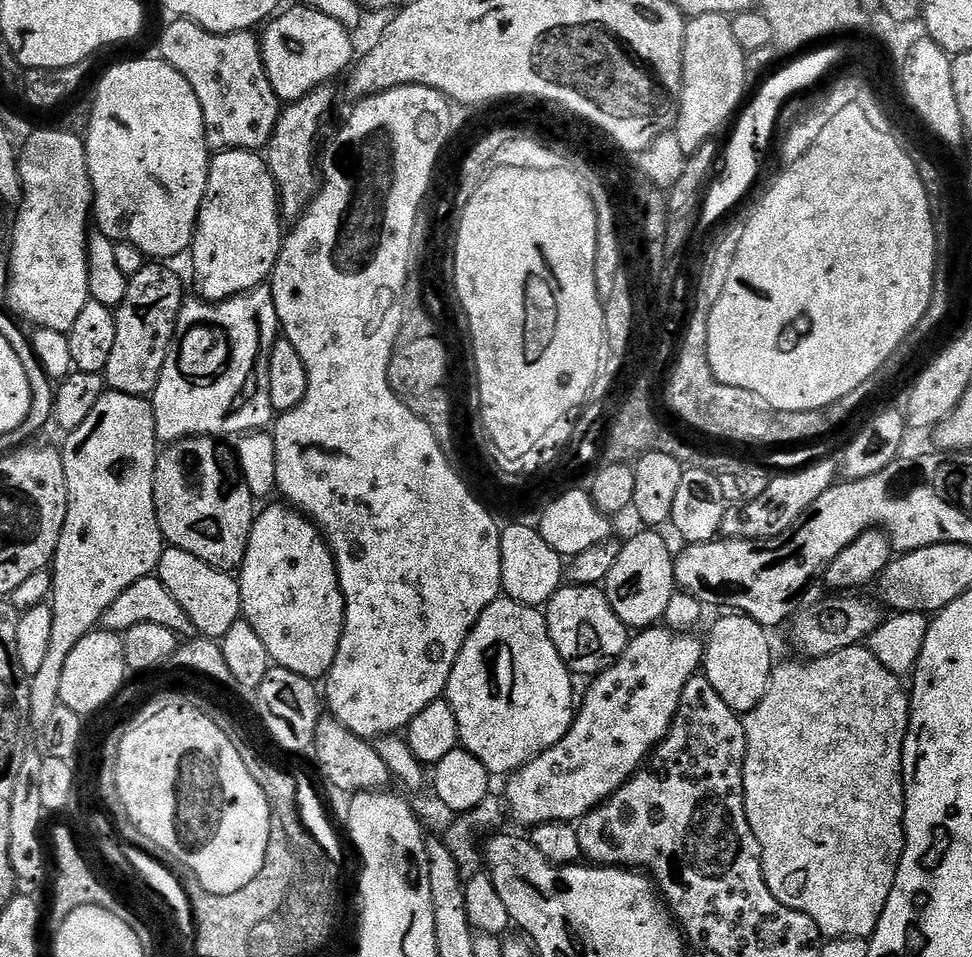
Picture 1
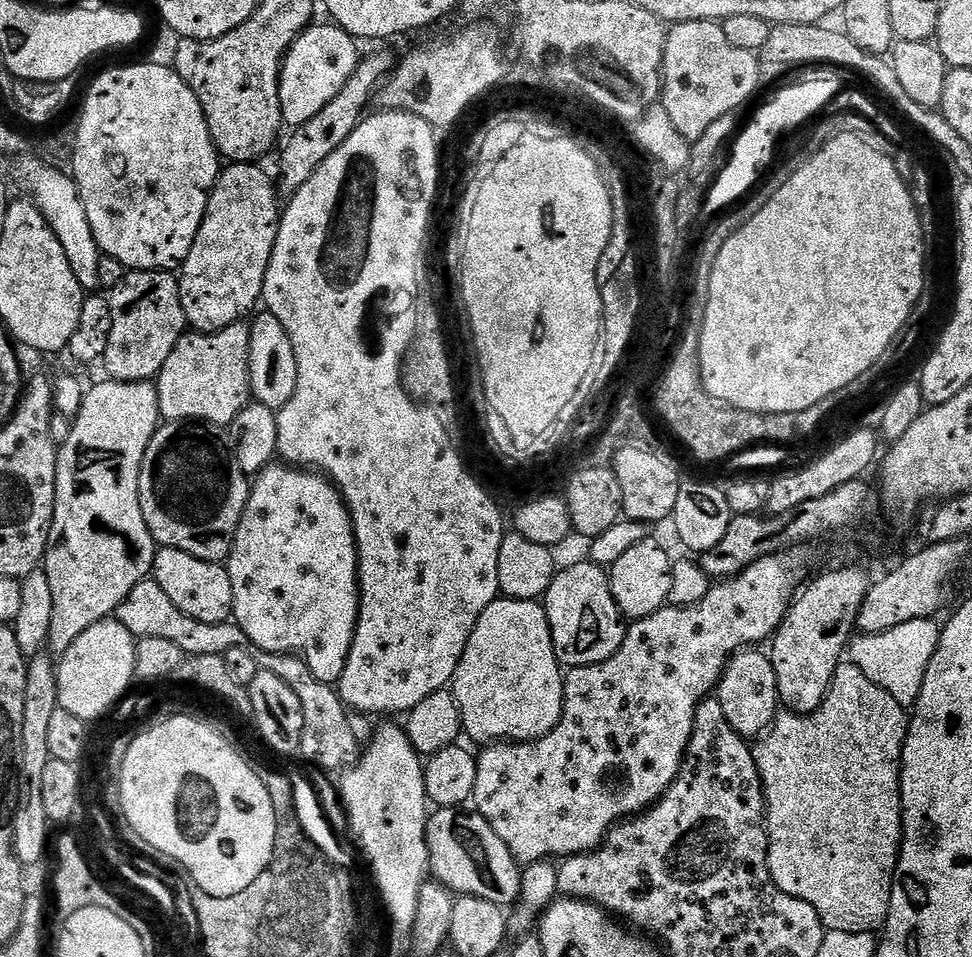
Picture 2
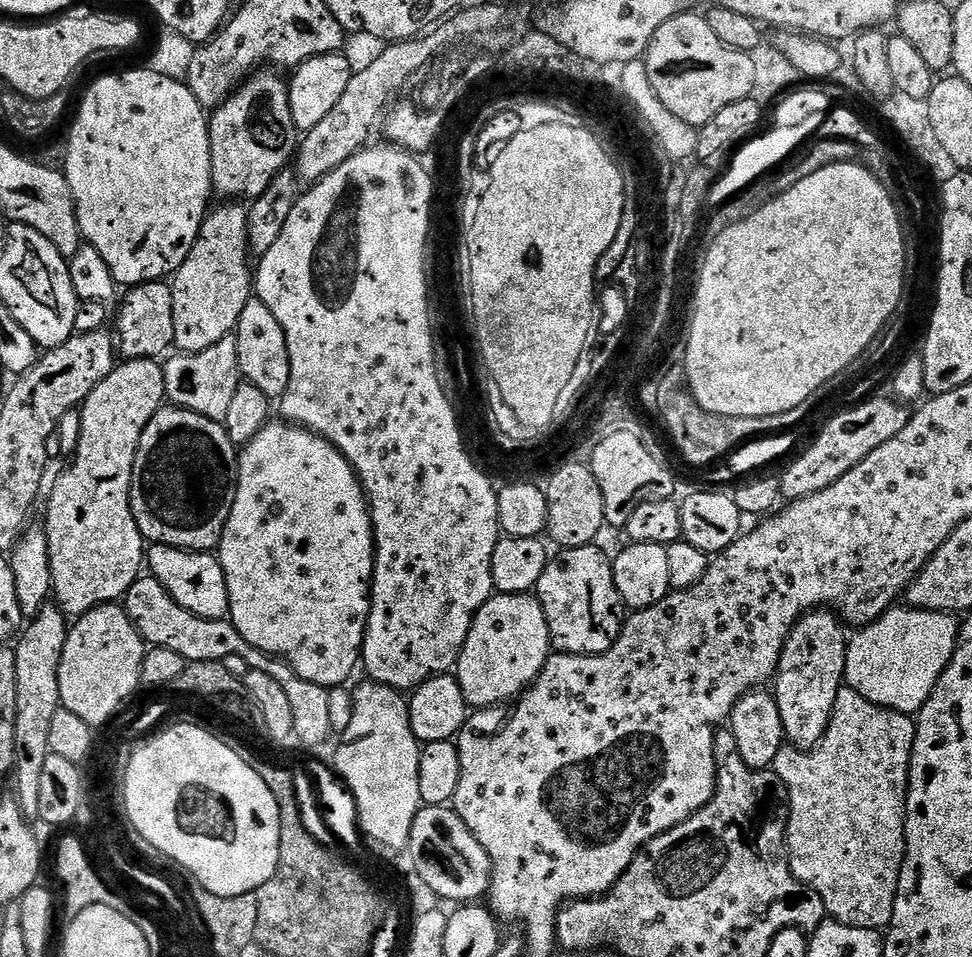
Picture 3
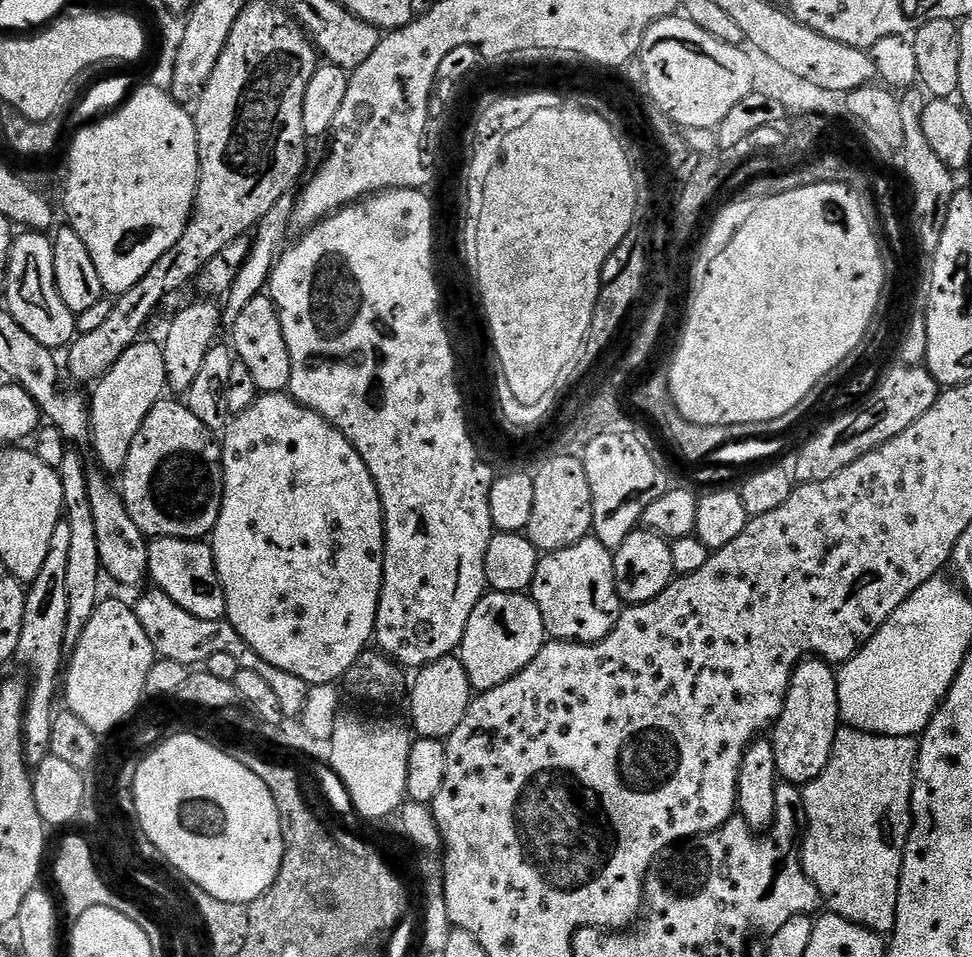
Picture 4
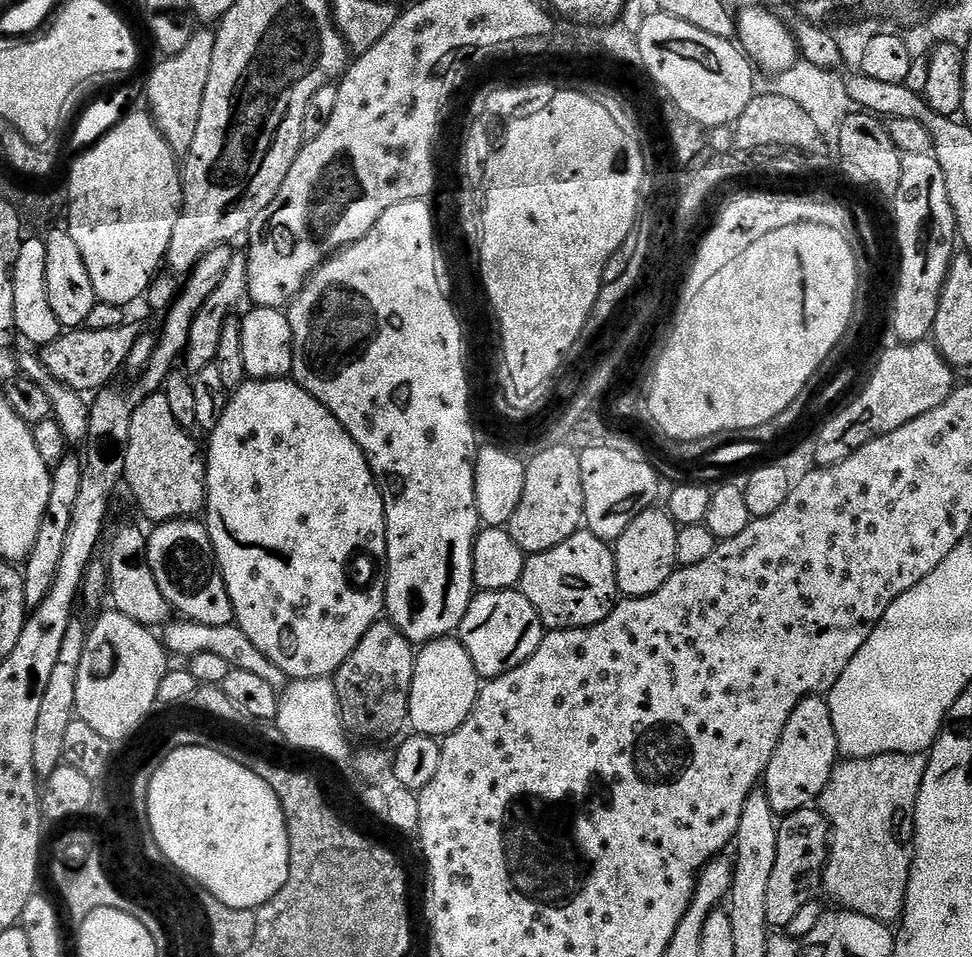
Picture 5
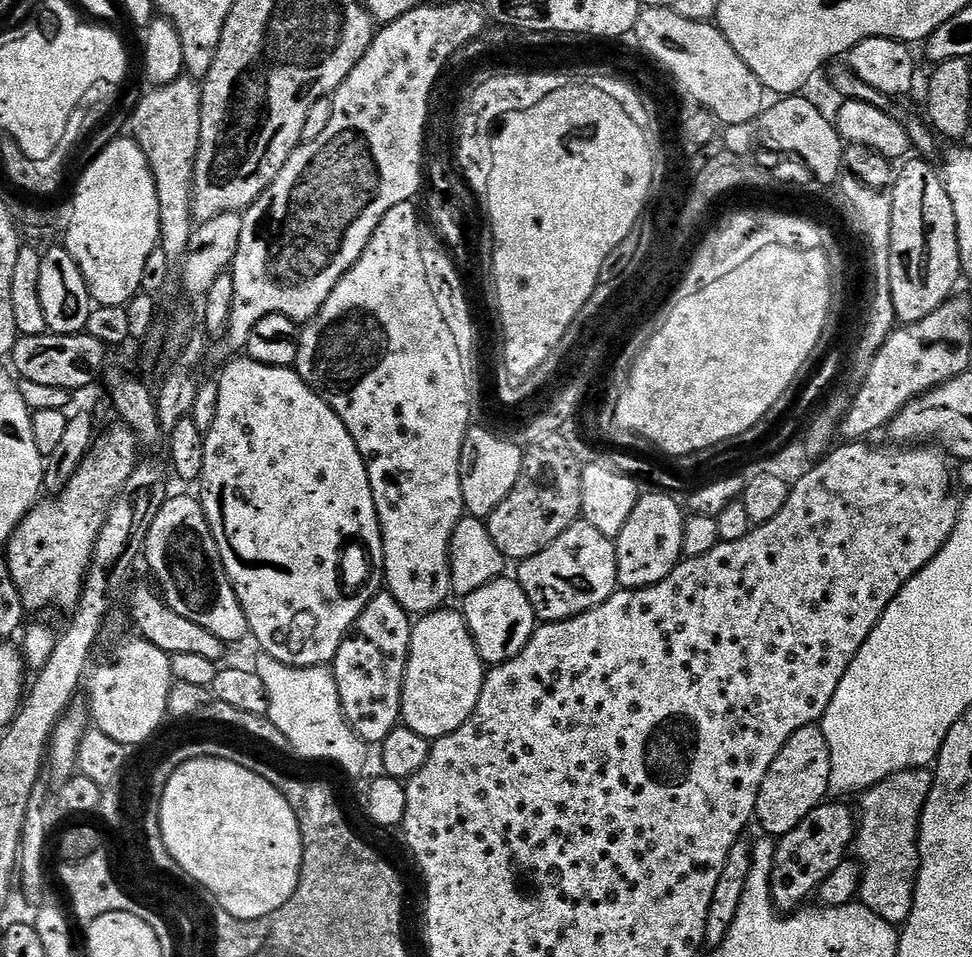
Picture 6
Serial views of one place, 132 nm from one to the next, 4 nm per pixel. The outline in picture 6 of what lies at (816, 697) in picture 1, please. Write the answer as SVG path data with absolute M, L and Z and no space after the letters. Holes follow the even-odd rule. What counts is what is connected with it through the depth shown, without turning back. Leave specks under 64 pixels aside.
M907 768L878 782L859 797L858 827L854 841L854 856L860 865L859 903L865 904L878 918L894 926L902 926L910 918L914 902L916 879L920 873L920 815L932 789L933 773L928 768Z

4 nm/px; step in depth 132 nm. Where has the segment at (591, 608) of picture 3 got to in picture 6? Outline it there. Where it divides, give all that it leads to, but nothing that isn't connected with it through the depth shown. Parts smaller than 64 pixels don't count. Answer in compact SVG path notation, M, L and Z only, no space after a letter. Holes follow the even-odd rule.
M582 518L571 524L558 539L550 542L550 546L546 546L546 550L542 550L542 554L534 554L534 558L519 561L517 568L520 569L514 572L514 578L522 586L536 619L540 622L569 620L606 602L618 591L616 582L618 562L616 561L616 545L613 537L594 530L594 526L590 526Z

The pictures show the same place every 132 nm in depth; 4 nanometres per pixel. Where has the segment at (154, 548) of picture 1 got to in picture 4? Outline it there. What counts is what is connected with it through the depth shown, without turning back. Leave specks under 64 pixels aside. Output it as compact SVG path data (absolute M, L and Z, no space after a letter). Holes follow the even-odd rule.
M147 338L132 344L114 362L111 370L95 381L96 388L90 395L90 411L92 414L91 447L96 447L99 467L109 474L120 474L124 471L124 463L130 454L130 442L134 442L134 434L142 430L142 422L146 422L146 414L154 410L159 400L165 399L166 358L163 347L159 343L151 344Z

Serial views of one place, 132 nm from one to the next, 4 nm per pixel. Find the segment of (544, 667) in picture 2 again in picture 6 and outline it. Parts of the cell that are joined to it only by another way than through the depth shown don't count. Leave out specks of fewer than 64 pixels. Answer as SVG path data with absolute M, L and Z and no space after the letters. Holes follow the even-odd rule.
M501 578L490 582L486 586L474 590L474 594L463 597L462 604L464 604L462 605L464 620L468 623L468 629L476 643L478 654L484 659L485 665L495 666L510 662L510 658L519 654L530 642L532 635L536 633L538 627L536 615L522 590L522 586L515 578Z

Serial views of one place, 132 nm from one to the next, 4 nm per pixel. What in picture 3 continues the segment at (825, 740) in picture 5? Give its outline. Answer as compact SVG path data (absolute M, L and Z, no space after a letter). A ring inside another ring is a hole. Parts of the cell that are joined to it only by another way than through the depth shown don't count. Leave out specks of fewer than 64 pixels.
M813 610L800 617L792 633L788 636L786 646L782 650L782 658L776 667L774 677L774 695L778 702L778 714L782 714L785 741L791 747L810 749L824 737L828 723L834 710L834 702L840 689L845 687L844 671L846 670L846 654L848 640L844 636L845 629L835 612L831 610Z

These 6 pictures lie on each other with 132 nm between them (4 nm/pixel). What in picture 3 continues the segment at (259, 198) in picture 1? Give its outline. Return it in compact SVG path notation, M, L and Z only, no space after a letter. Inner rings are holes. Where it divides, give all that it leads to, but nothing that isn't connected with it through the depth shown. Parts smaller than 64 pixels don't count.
M229 203L229 208L213 207L208 215L204 217L204 225L200 228L200 237L194 242L194 246L190 250L190 254L186 258L186 262L182 262L182 266L171 277L170 287L172 297L174 298L174 348L177 353L187 354L189 352L201 352L202 350L210 350L210 346L214 346L214 342L222 342L222 338L233 335L238 326L238 318L242 318L242 309L246 306L246 302L253 299L254 296L254 268L250 261L250 249L248 247L248 208L243 203Z

